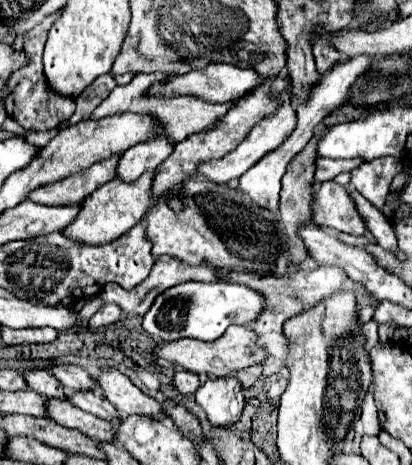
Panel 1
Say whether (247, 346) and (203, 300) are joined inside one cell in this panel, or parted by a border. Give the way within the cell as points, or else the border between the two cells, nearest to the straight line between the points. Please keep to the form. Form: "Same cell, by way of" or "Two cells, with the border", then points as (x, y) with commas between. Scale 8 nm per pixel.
Two cells, with the border (166, 340), (193, 338), (201, 341), (214, 341), (219, 340), (231, 325), (237, 324), (241, 325), (241, 327), (252, 328)

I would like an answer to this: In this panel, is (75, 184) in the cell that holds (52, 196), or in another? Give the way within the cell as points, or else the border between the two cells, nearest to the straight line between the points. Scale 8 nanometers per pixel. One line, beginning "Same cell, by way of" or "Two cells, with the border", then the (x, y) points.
Same cell, by way of (64, 191)

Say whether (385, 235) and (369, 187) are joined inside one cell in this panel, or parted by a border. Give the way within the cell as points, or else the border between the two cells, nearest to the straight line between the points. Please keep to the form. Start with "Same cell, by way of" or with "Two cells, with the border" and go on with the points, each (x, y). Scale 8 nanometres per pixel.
Two cells, with the border (350, 185), (355, 188), (358, 188), (360, 194), (362, 194), (364, 198), (367, 198), (376, 208), (381, 209)

